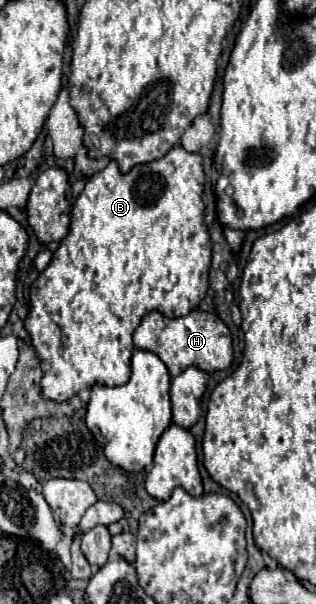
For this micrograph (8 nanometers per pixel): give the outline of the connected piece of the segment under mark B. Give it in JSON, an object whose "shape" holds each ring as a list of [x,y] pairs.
{"shape":[[[174,145],[164,157],[142,163],[132,167],[128,173],[122,173],[118,169],[118,163],[112,159],[102,171],[94,173],[84,191],[78,195],[72,207],[72,223],[68,235],[60,241],[58,249],[52,255],[52,261],[48,267],[40,273],[40,277],[34,281],[34,287],[30,291],[30,315],[26,319],[26,329],[30,333],[32,345],[40,357],[40,361],[46,365],[46,373],[42,377],[42,395],[54,401],[66,401],[72,395],[76,395],[80,389],[90,389],[92,385],[124,385],[130,379],[130,357],[134,351],[132,343],[132,333],[138,327],[140,319],[150,313],[150,311],[160,311],[166,317],[182,317],[188,315],[192,309],[198,307],[198,303],[204,299],[208,291],[208,269],[210,269],[210,259],[212,259],[212,243],[210,243],[210,233],[204,223],[204,167],[202,167],[202,155],[200,153],[190,153],[182,145]]]}

